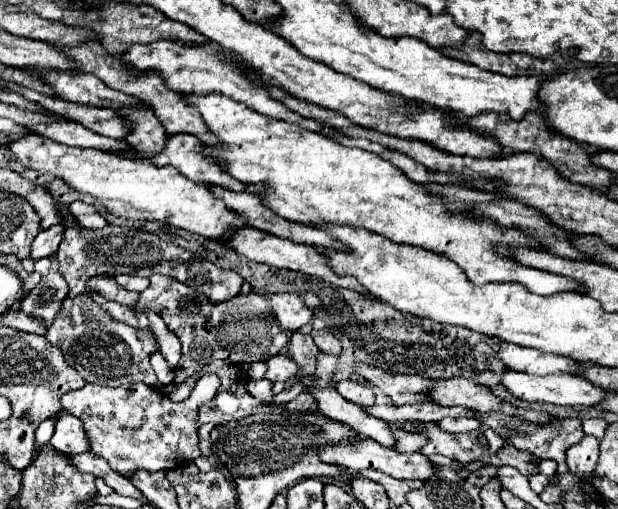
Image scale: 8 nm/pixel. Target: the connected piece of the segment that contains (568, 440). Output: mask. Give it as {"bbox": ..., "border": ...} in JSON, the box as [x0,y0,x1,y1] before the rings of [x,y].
{"bbox":[477,413,583,473],"border":[[[489,413],[489,415],[477,415],[479,421],[483,425],[487,425],[489,429],[493,429],[497,435],[509,439],[517,449],[523,451],[531,451],[533,455],[537,455],[539,459],[555,459],[557,461],[557,471],[559,473],[567,473],[567,465],[565,465],[565,449],[575,445],[577,441],[581,441],[583,437],[583,429],[581,429],[581,421],[579,419],[555,419],[549,425],[533,425],[533,423],[525,423],[517,417],[511,415],[503,415],[503,413]]]}

